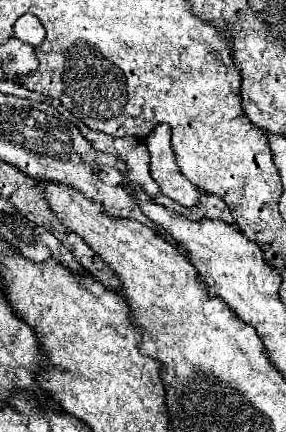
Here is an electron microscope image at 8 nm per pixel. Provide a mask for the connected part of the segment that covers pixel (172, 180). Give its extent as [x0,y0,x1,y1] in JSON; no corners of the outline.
[147,123,201,207]

